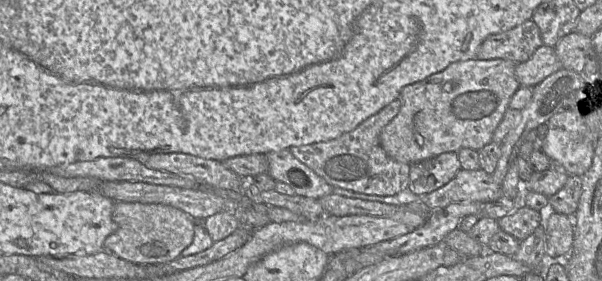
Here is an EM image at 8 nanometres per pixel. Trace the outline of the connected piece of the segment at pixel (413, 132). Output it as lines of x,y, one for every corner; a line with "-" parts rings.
477,58
450,64
441,72
405,86
400,93
401,108
384,127
380,144
387,155
413,164
462,148
479,151
492,142
511,98
520,88
511,61

